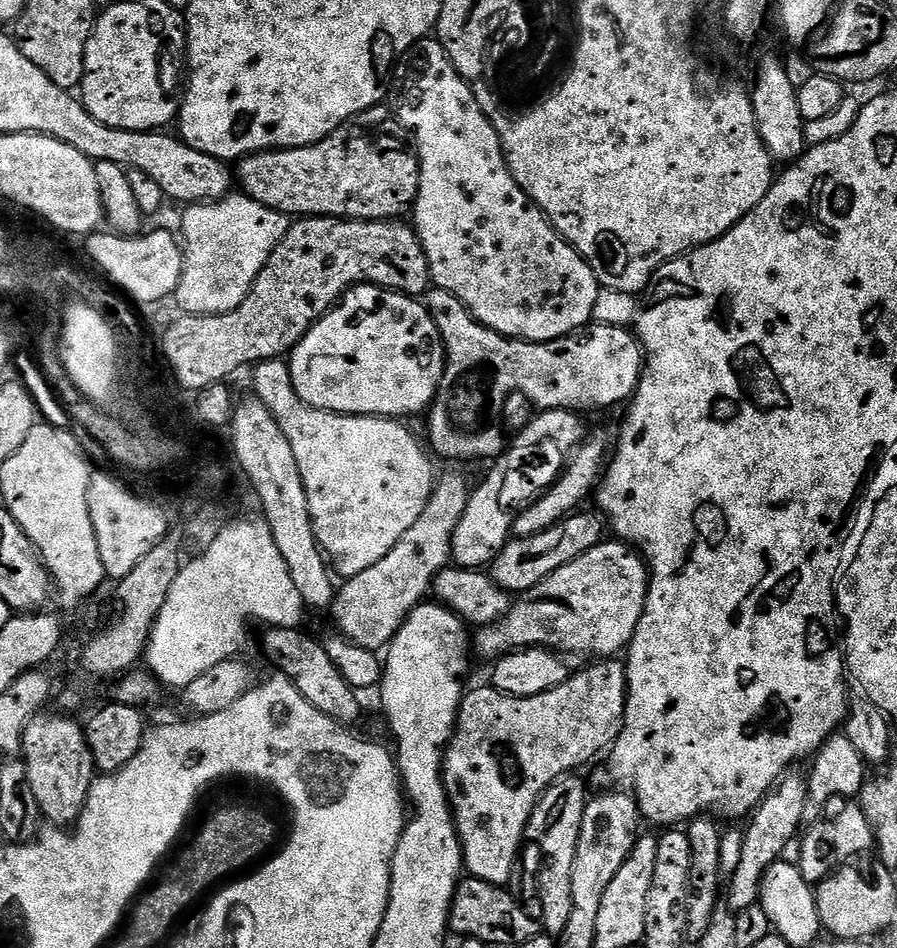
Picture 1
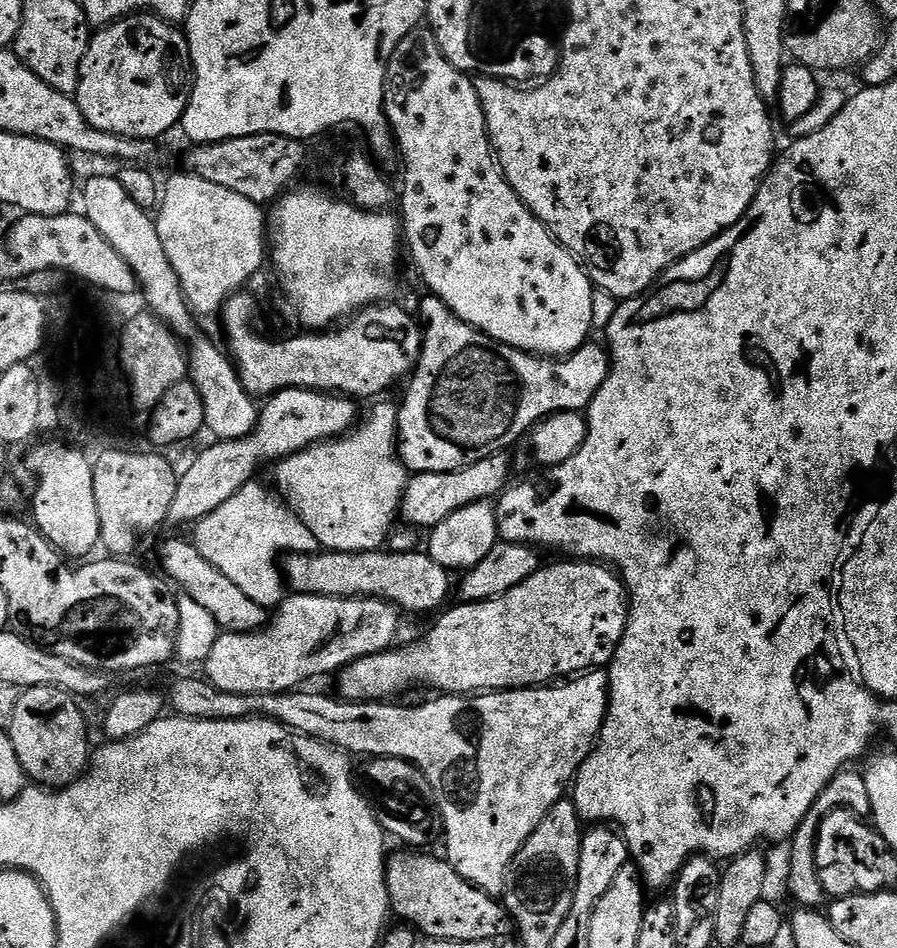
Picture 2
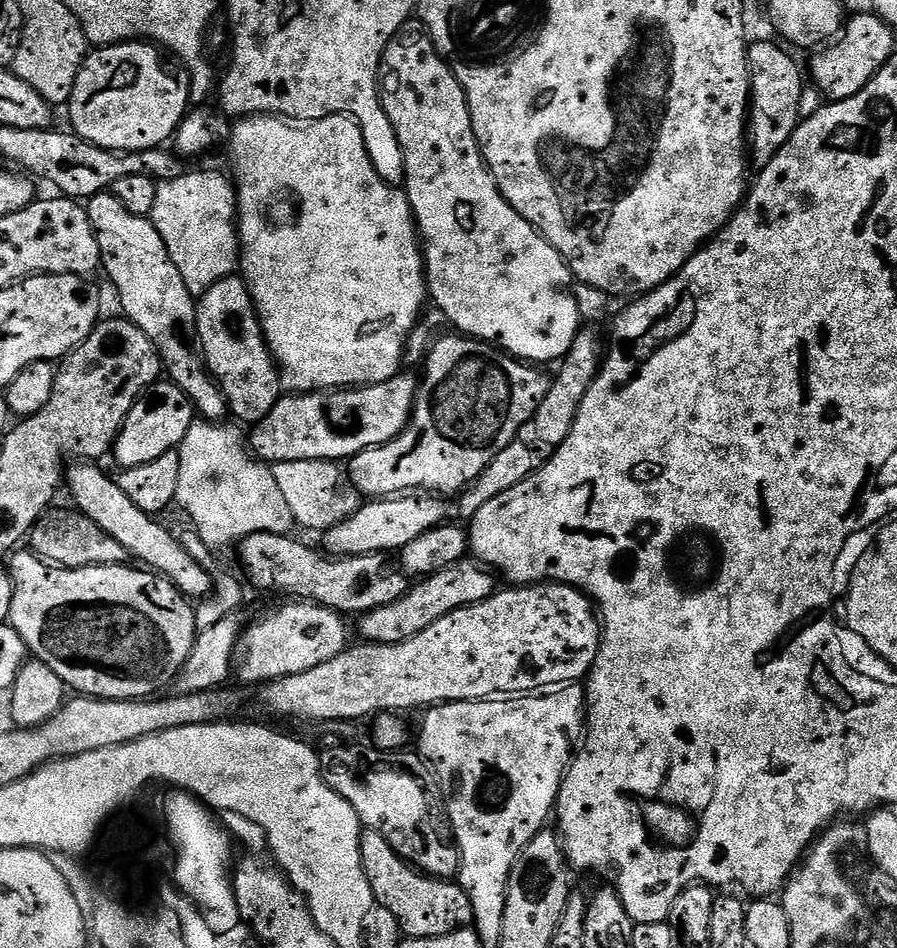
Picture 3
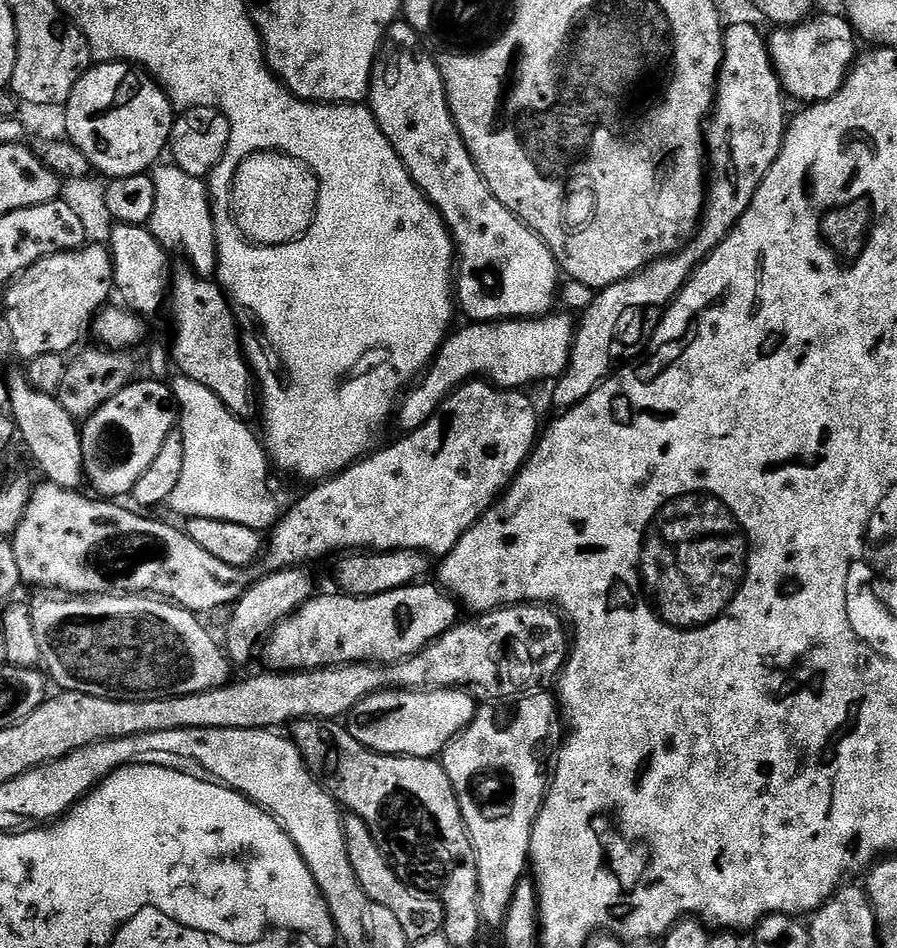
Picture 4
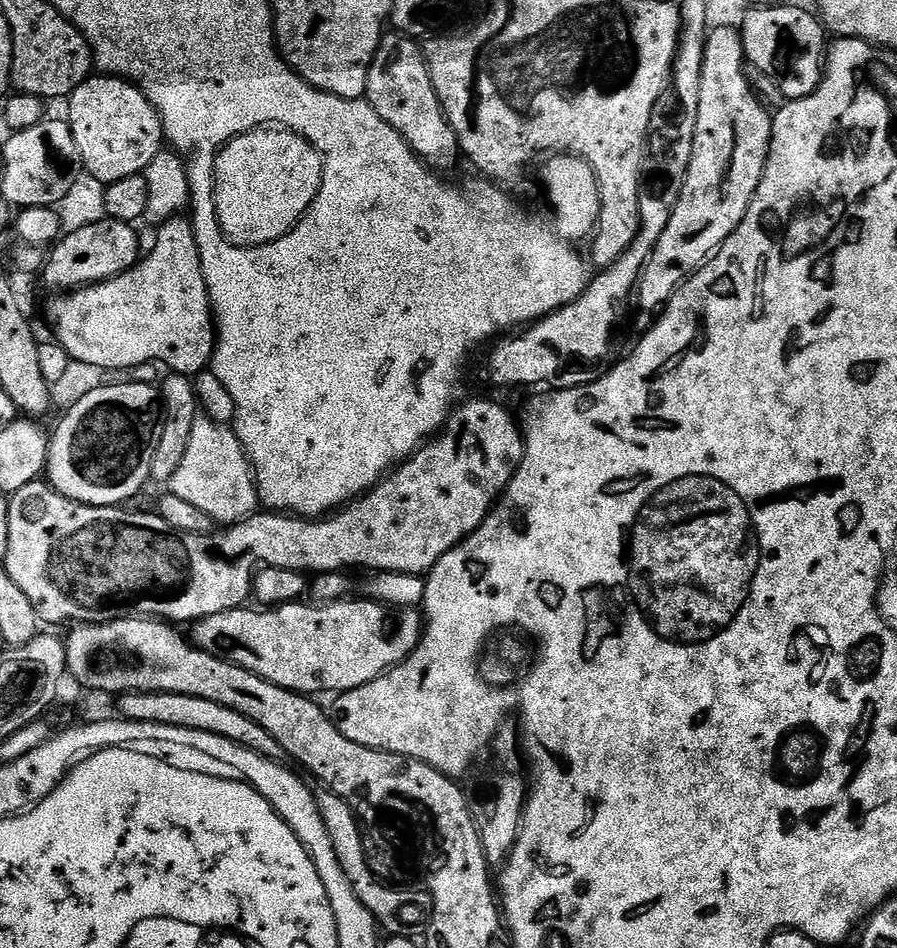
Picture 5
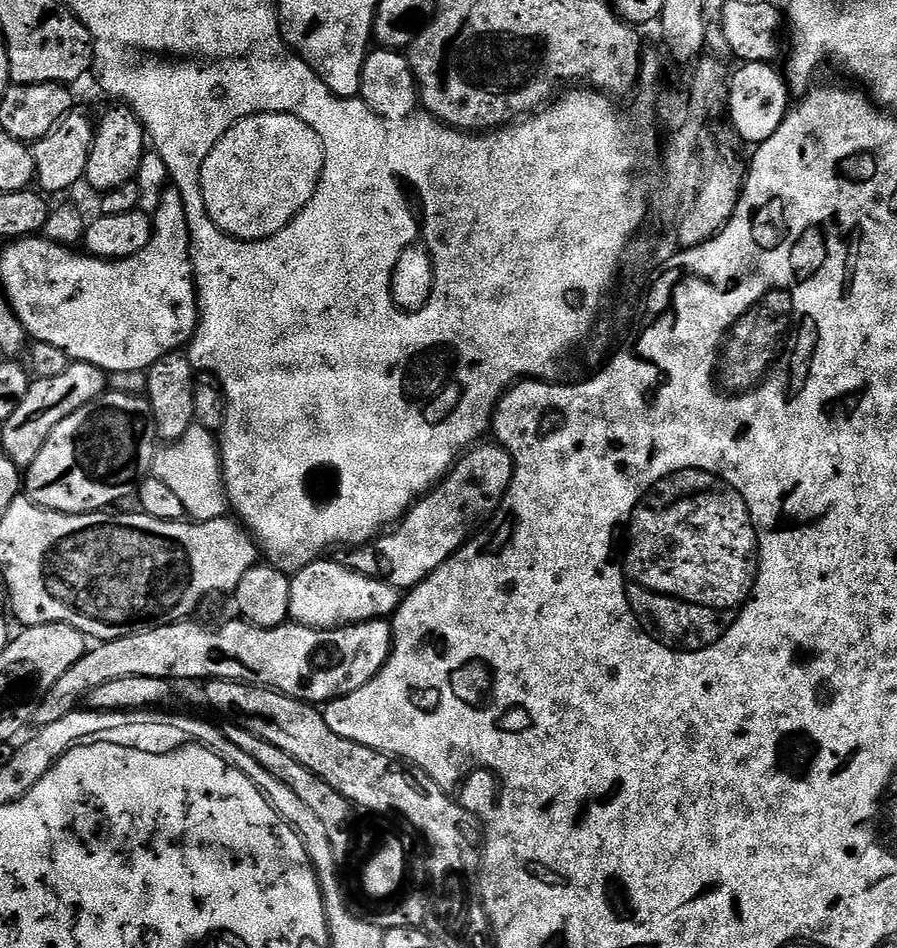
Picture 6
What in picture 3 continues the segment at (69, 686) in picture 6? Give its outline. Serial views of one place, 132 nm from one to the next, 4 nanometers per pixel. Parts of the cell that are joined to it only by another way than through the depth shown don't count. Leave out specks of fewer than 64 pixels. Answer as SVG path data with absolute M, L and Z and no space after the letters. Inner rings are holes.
M464 558L441 572L421 579L398 602L390 606L382 606L378 610L370 610L359 617L360 632L369 644L397 644L414 638L414 634L422 634L426 626L434 626L438 618L446 618L459 608L489 600L497 591L497 577L485 565ZM472 563L472 564L471 564ZM418 584L418 585L416 585Z

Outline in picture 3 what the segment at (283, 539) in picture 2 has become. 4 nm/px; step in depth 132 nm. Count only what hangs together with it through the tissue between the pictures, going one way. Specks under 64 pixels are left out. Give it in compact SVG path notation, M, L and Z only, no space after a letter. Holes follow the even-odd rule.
M193 421L178 449L175 505L188 514L201 540L214 550L235 545L254 533L289 535L296 523L271 467L256 460L241 436L224 426L213 421Z

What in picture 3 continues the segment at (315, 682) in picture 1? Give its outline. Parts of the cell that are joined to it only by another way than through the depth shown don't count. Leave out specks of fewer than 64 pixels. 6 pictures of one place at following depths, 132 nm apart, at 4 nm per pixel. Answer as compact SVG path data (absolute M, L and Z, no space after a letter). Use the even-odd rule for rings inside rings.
M92 462L73 463L66 472L66 492L72 495L75 511L80 512L94 526L98 526L114 542L118 542L127 550L129 557L137 556L141 565L151 571L162 574L179 590L184 597L192 602L200 602L212 595L212 576L198 566L194 558L182 550L182 546L172 537L171 531L159 524L159 519L143 512L130 497L122 491L122 486L115 479L104 476L104 472ZM72 467L72 469L70 469ZM69 471L69 472L68 472Z

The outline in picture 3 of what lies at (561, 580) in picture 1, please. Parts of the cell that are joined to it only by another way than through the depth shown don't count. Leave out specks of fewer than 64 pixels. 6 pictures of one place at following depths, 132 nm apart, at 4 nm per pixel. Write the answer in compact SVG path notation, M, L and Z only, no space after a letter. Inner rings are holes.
M545 582L542 584L533 584L531 586L512 586L507 589L509 592L503 592L503 590L497 591L489 600L483 600L477 604L471 604L465 608L459 608L454 610L450 614L446 614L446 618L438 618L438 622L434 622L434 626L426 626L426 630L422 630L422 634L414 634L414 638L410 638L406 642L398 642L397 644L369 644L365 643L364 648L355 648L355 646L349 647L342 654L338 654L338 658L332 658L330 662L324 662L322 666L314 666L314 670L306 670L302 674L290 675L282 680L274 680L271 684L265 684L259 689L260 700L273 712L276 716L293 716L296 720L360 720L365 718L371 718L380 715L381 712L395 712L397 714L405 714L411 708L420 708L419 710L427 710L438 704L450 704L454 700L487 700L489 698L507 698L513 694L527 694L530 692L539 692L545 688L555 688L562 684L574 684L583 681L587 677L588 673L591 672L594 662L596 661L596 655L600 650L600 641L602 639L602 621L594 611L593 601L589 600L587 596L578 588L572 588L568 584L554 584L551 582Z

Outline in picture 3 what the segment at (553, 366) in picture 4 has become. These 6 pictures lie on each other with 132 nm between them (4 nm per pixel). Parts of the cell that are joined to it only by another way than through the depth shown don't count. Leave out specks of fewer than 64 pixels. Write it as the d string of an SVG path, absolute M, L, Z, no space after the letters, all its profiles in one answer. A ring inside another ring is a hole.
M404 370L381 384L281 395L270 414L251 429L251 451L256 460L269 466L303 460L351 461L367 448L382 446L404 433L416 407L417 391L417 377Z

